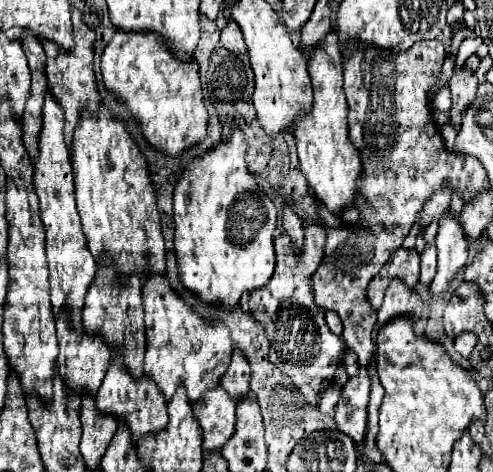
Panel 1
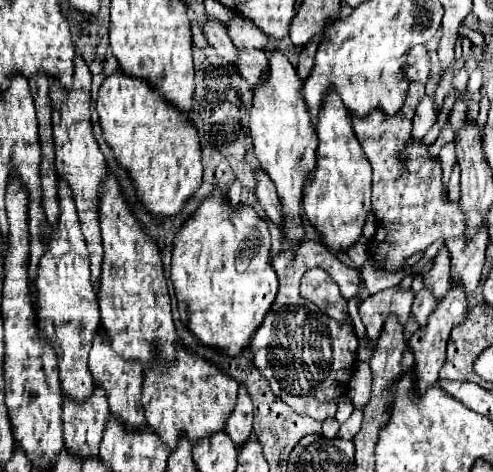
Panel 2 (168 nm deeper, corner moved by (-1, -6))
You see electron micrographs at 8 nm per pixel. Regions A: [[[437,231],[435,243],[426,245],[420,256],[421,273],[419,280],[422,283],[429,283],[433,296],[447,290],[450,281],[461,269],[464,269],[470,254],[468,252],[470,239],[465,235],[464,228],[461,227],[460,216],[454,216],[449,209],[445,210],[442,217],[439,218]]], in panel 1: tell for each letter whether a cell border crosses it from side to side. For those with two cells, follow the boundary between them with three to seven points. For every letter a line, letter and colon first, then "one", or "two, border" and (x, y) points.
A: two, border (435, 242), (436, 271), (431, 279), (431, 283)

